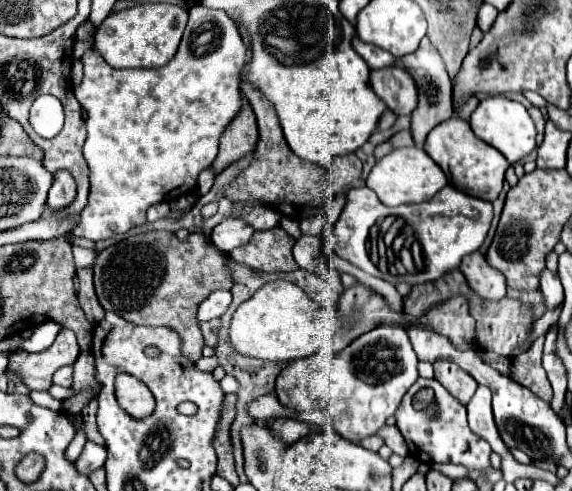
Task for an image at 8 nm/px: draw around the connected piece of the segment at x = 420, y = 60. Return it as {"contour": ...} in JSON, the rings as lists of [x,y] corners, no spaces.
{"contour":[[[422,39],[420,49],[412,55],[402,57],[400,63],[414,77],[414,83],[418,85],[418,107],[412,113],[412,127],[410,129],[412,129],[412,137],[416,141],[416,147],[422,147],[424,141],[426,141],[426,135],[438,123],[442,123],[442,121],[446,121],[454,115],[454,109],[452,109],[452,81],[448,77],[446,65],[444,65],[438,49],[428,39]]]}

